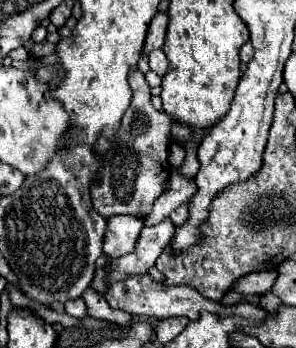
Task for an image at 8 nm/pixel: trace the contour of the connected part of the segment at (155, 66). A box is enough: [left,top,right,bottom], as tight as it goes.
[148,49,168,75]

